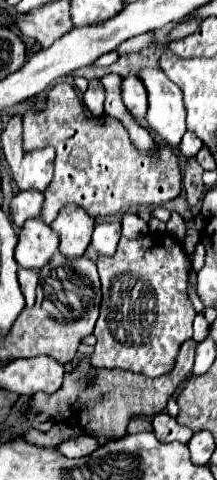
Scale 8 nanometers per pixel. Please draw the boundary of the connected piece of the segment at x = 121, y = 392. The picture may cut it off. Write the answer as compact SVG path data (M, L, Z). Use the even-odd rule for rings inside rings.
M191 338L179 348L177 362L171 372L159 376L159 378L147 378L145 374L135 374L131 370L119 370L119 368L93 368L91 356L85 356L79 360L79 364L65 374L65 382L61 390L53 394L33 394L29 398L27 408L21 410L23 418L25 414L47 414L53 420L61 420L69 426L89 430L95 434L95 438L103 444L113 438L123 438L127 434L127 424L135 416L155 416L165 410L167 400L177 392L181 382L191 376L193 368L193 356L195 356L197 342ZM89 370L95 374L89 376ZM59 414L59 416L57 416Z

